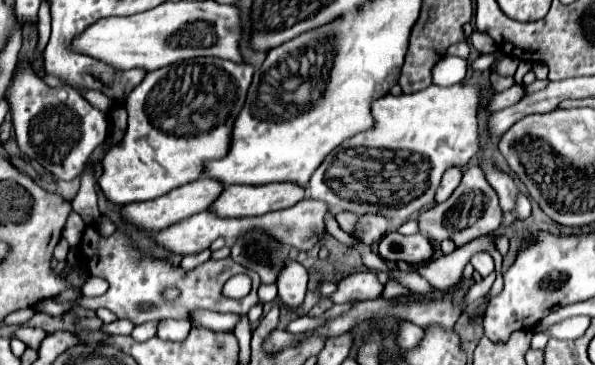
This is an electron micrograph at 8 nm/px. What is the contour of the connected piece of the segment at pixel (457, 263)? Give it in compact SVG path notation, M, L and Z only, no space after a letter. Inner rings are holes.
M485 235L485 237L479 237L475 241L469 241L467 245L463 247L457 247L453 253L449 255L443 255L439 259L433 259L425 265L419 267L419 275L425 277L435 289L451 289L451 287L457 287L461 281L459 281L459 275L463 275L463 267L469 263L471 255L477 253L477 251L489 251L493 255L501 255L495 247L493 247L493 237L491 235Z

